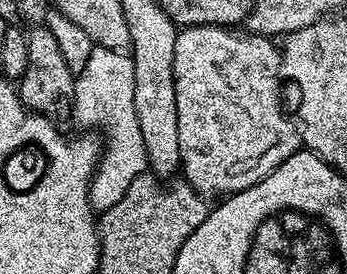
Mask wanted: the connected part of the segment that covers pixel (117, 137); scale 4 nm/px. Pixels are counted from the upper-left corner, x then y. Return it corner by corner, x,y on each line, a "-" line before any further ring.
95,45
86,66
82,72
77,73
74,82
72,120
75,120
82,130
102,128
102,155
98,157
98,166
90,180
90,207
98,214
116,206
116,202
124,198
124,190
132,186
132,178
136,178
148,168
144,138
141,137
140,125
136,122
136,102
132,102
136,87
134,70
134,60
129,53

